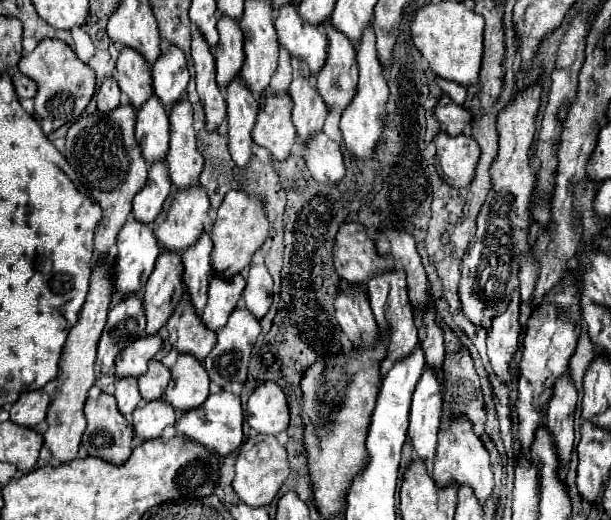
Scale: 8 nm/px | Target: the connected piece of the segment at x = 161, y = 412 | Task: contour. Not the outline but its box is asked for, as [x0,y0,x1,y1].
[134,399,176,439]

